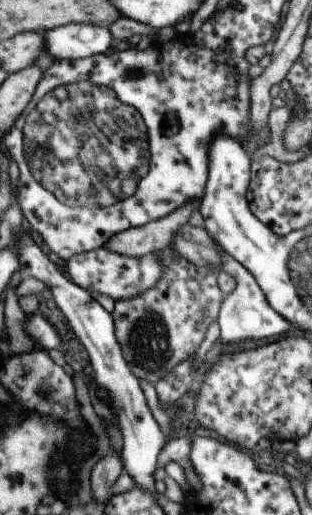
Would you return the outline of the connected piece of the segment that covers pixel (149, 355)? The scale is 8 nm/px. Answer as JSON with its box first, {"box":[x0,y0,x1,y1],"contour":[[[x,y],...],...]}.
{"box":[111,251,223,386],"contour":[[[153,251],[160,254],[164,273],[153,288],[132,298],[114,301],[111,319],[113,333],[121,350],[123,361],[138,381],[154,386],[176,365],[194,355],[208,326],[218,316],[223,294],[216,286],[214,267],[196,266],[189,260],[170,251]]]}

